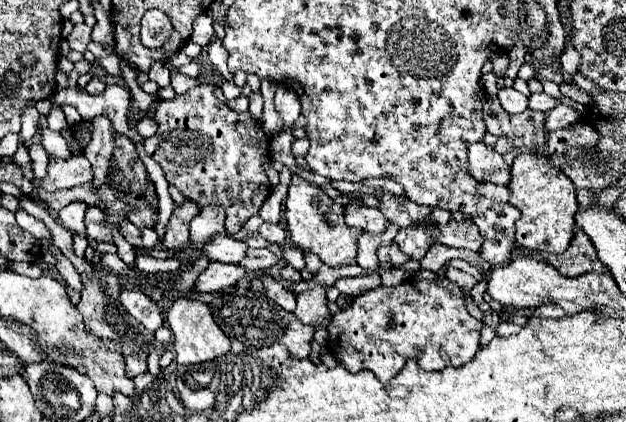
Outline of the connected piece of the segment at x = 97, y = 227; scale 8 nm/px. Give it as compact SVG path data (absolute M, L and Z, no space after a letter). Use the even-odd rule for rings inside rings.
M90 206L90 208L86 210L86 220L84 220L84 222L86 222L86 236L88 236L90 240L114 244L110 224L106 222L106 214L104 214L100 208Z

